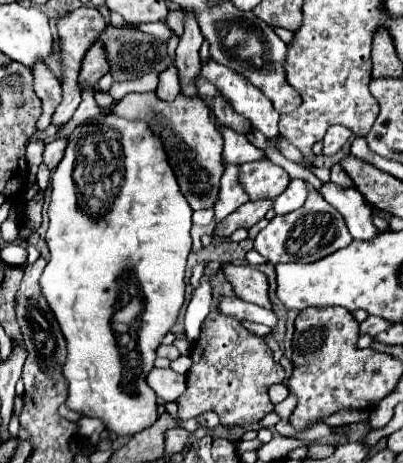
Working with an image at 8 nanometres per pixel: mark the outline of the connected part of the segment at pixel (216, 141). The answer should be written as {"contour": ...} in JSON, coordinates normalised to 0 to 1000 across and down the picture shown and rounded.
{"contour":[[[323,201],[313,205],[278,244],[313,253],[313,257],[362,257],[377,266],[387,296],[402,305],[407,322],[422,335],[422,356],[442,382],[442,400],[462,434],[471,438],[476,456],[491,451],[531,451],[531,434],[541,430],[546,382],[556,374],[551,322],[556,300],[536,270],[521,261],[521,235],[496,210],[452,210],[442,205],[437,218],[412,222],[387,210],[387,201]]]}

